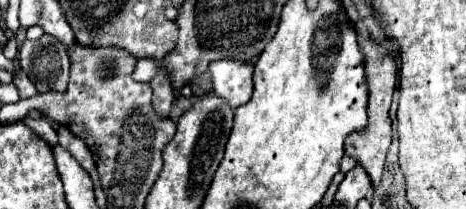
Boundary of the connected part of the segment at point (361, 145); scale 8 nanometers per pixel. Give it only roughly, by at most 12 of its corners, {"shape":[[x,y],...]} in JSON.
{"shape":[[360,38],[368,82],[368,126],[346,154],[382,180],[392,140],[388,110],[396,86],[390,50]]}

